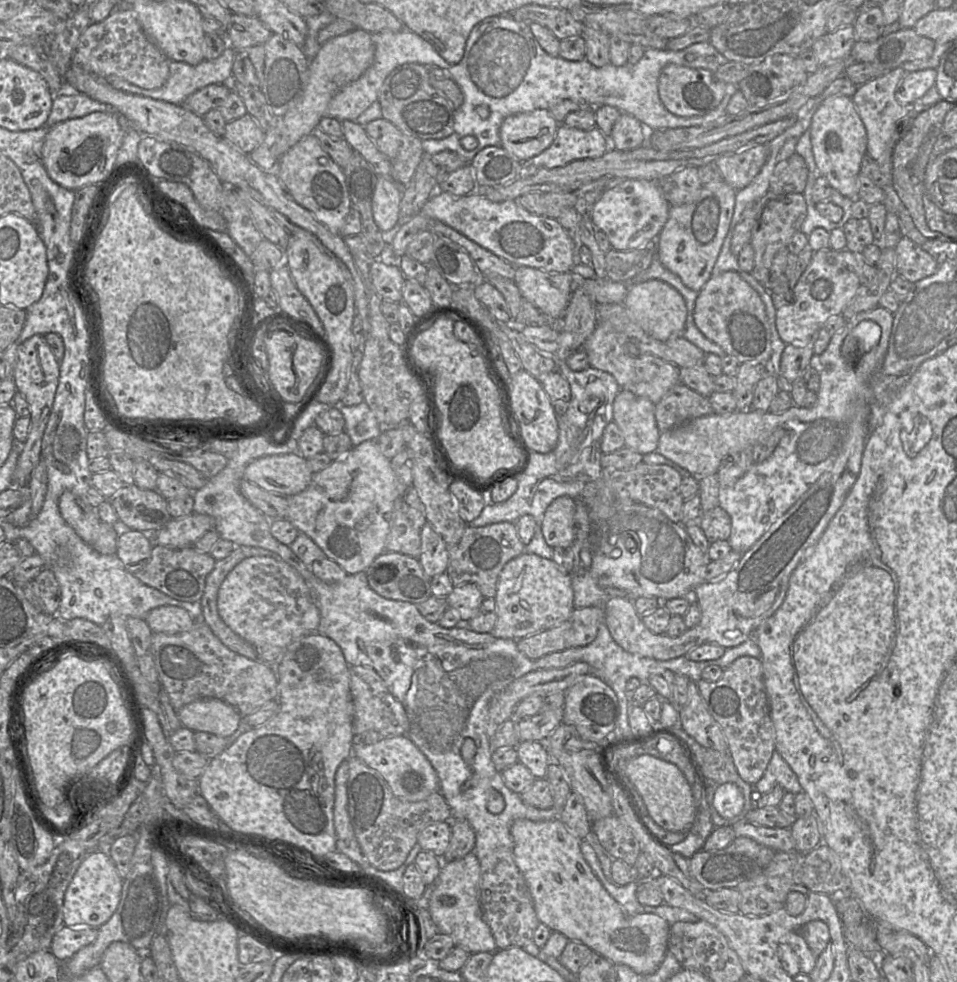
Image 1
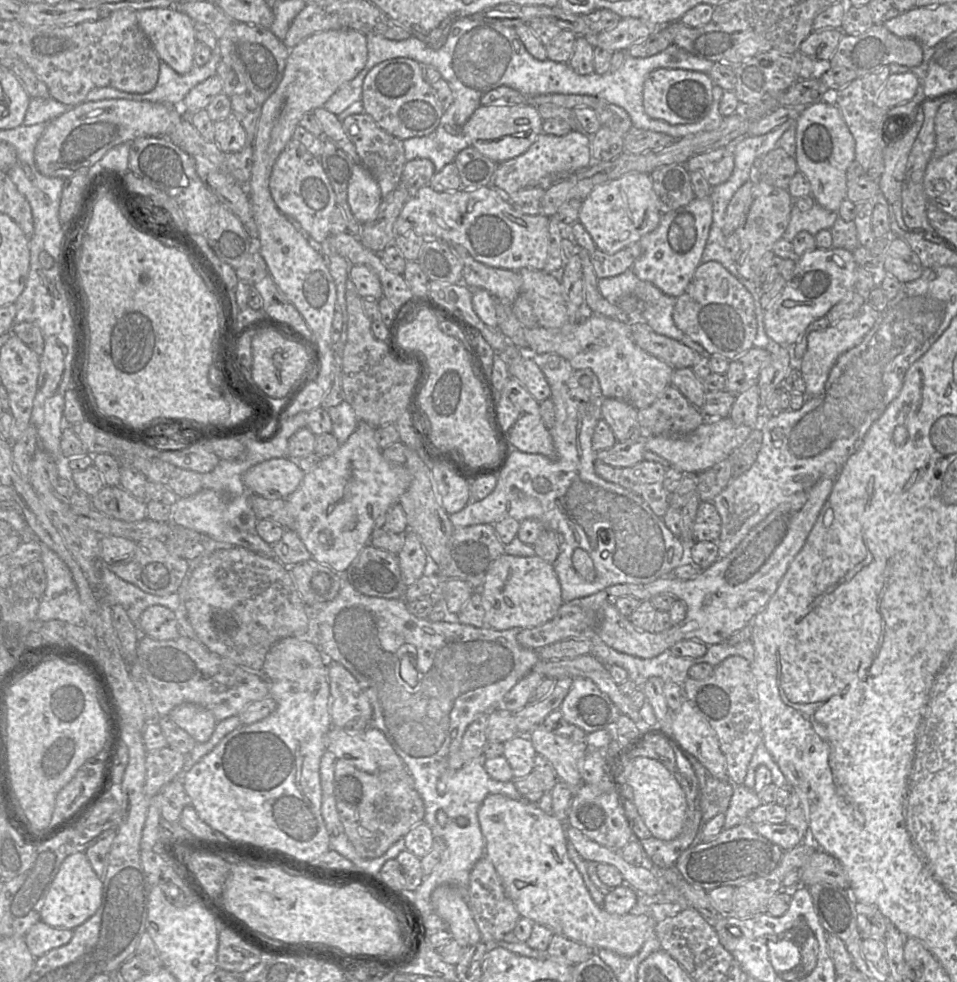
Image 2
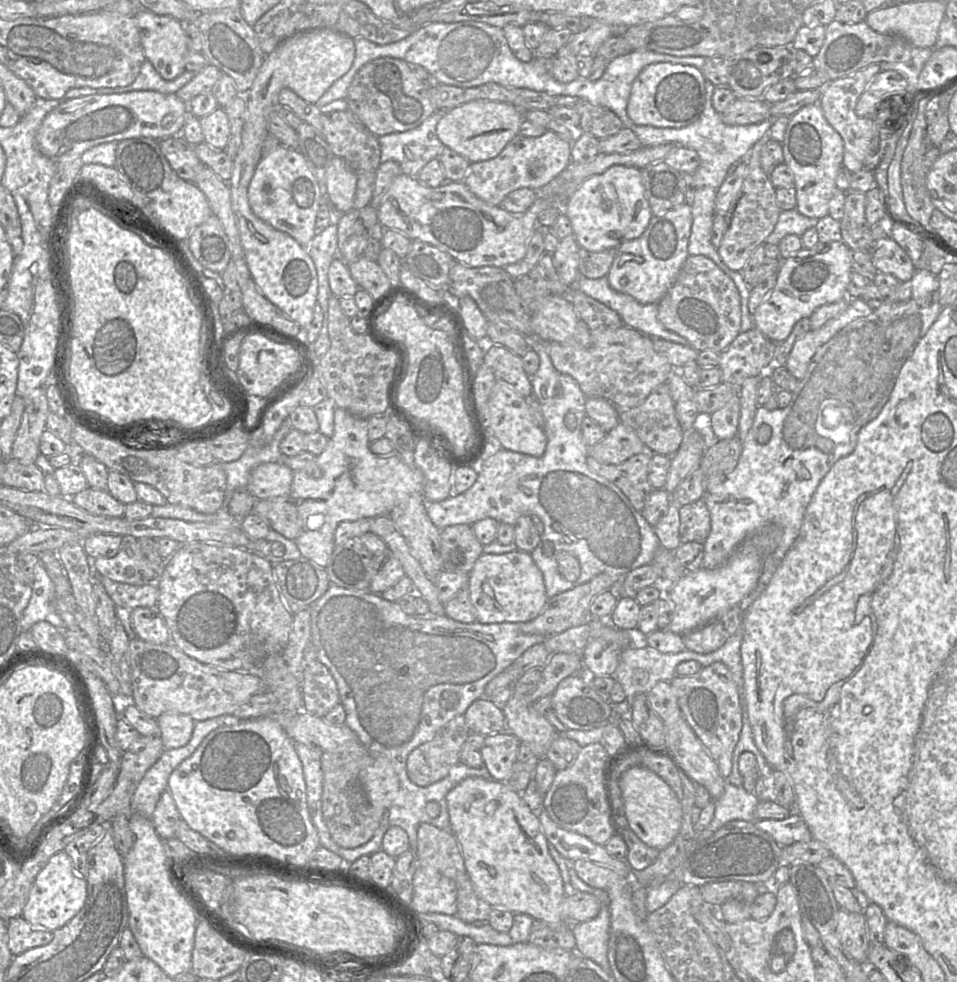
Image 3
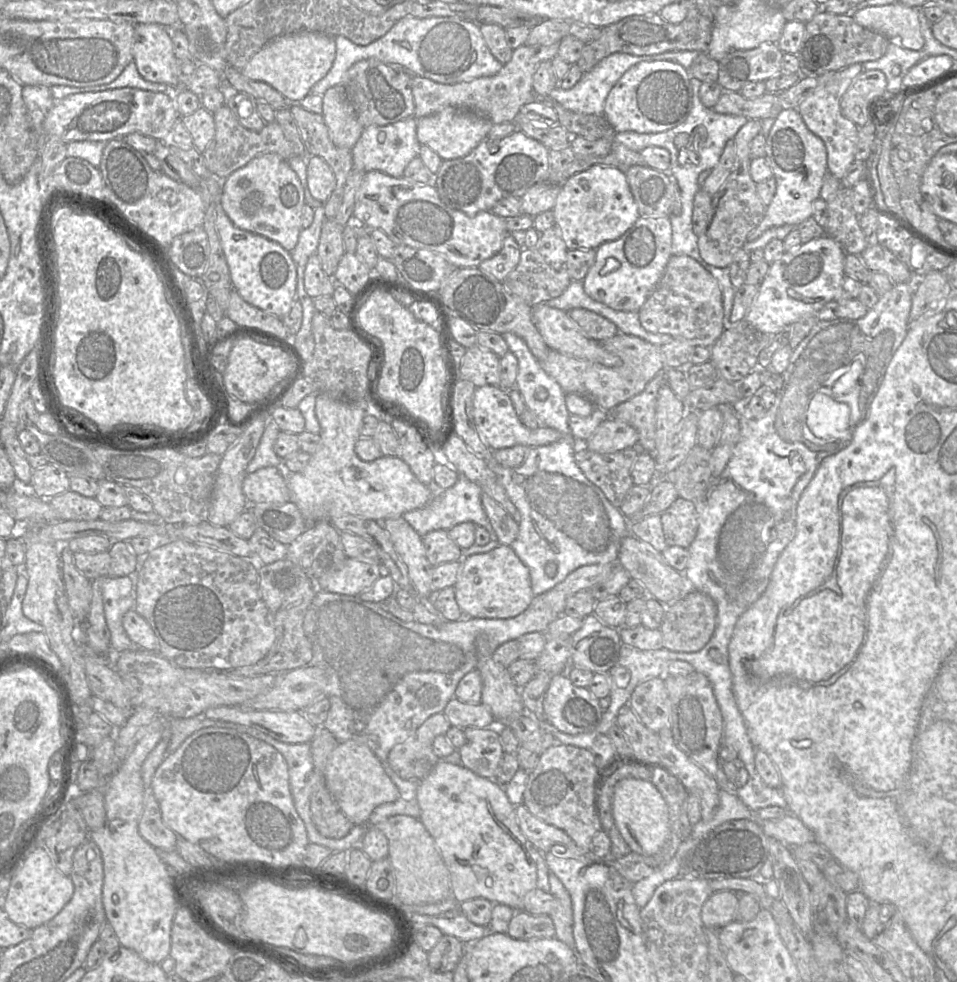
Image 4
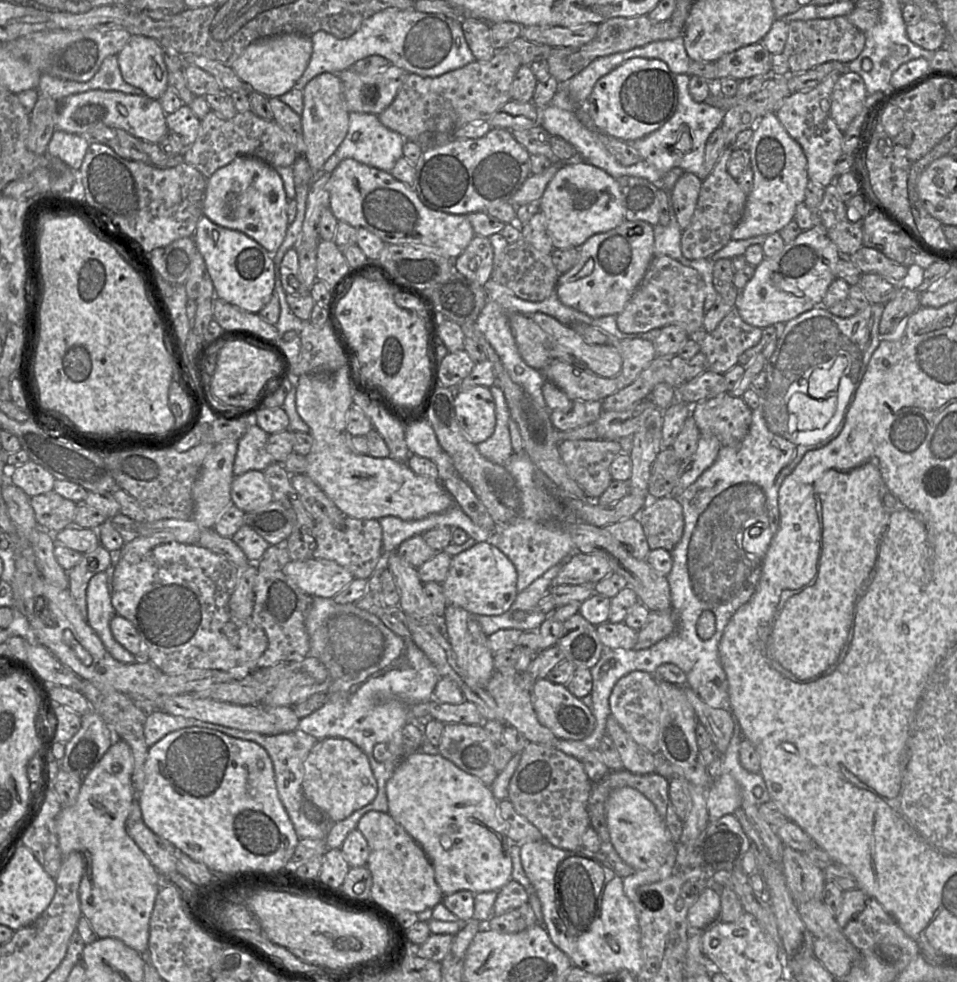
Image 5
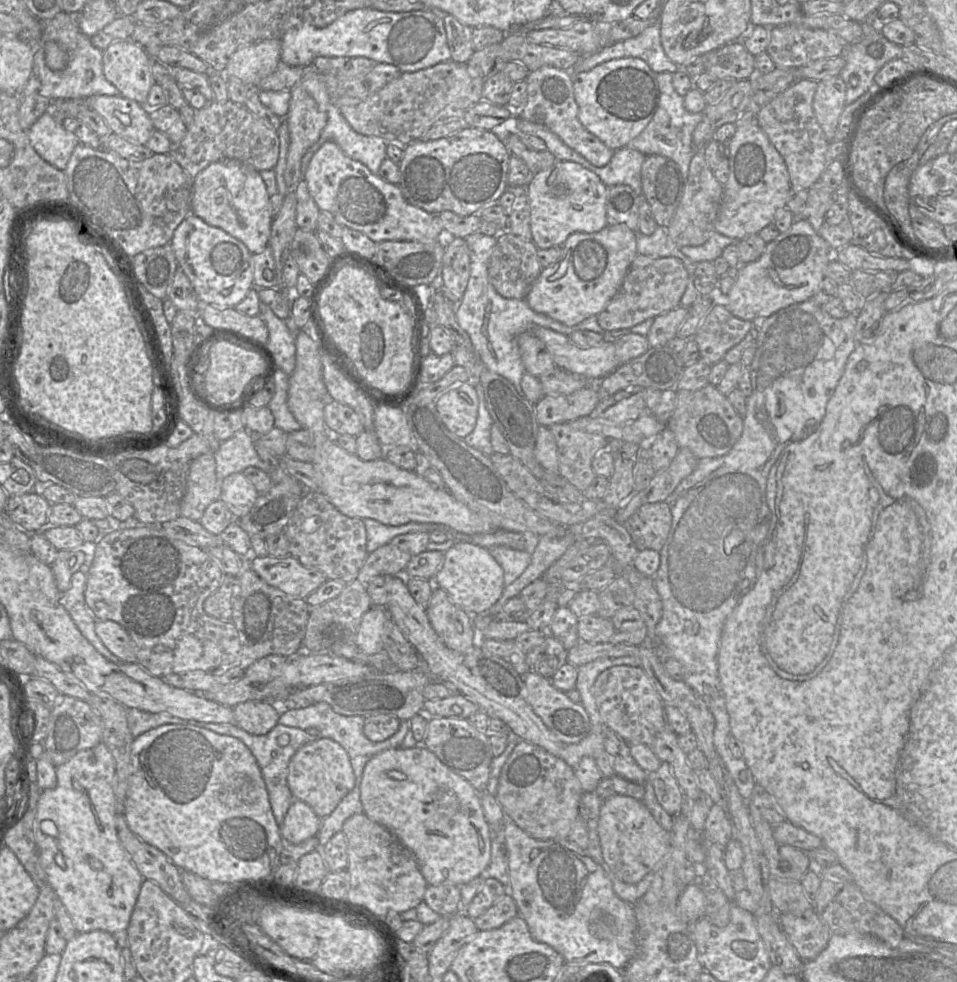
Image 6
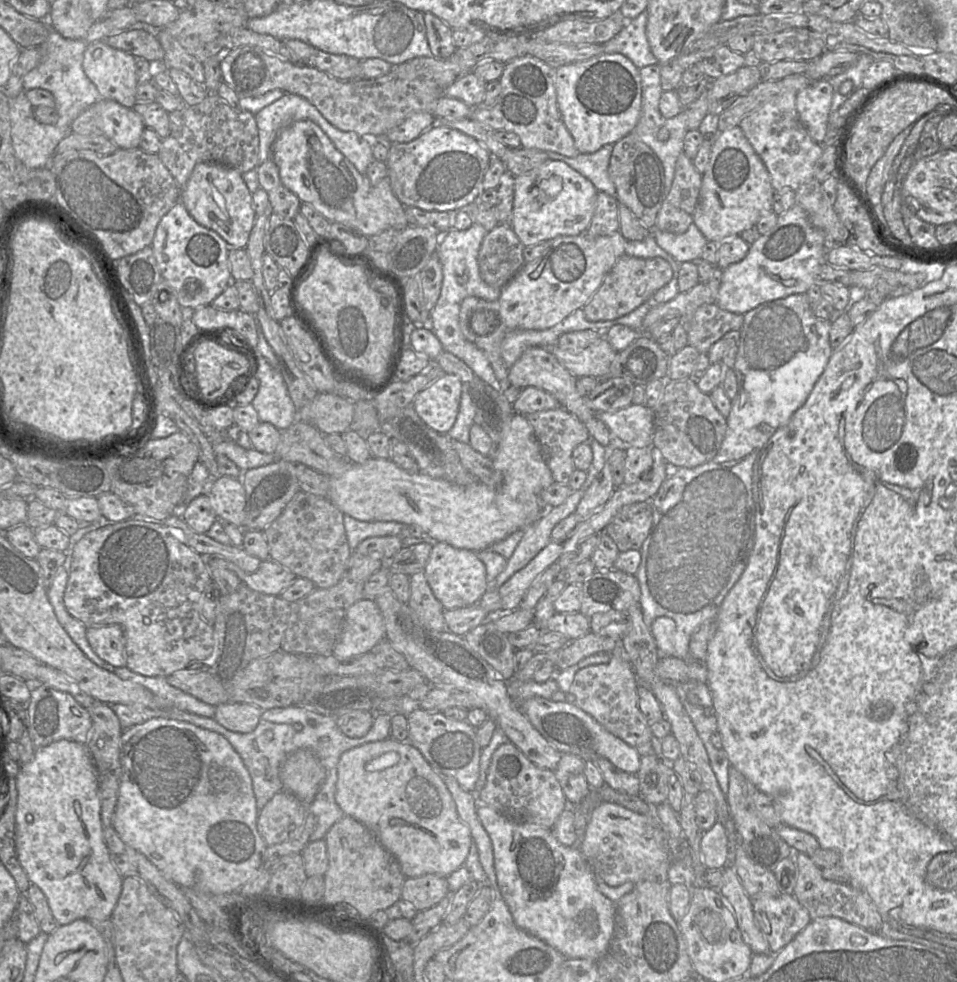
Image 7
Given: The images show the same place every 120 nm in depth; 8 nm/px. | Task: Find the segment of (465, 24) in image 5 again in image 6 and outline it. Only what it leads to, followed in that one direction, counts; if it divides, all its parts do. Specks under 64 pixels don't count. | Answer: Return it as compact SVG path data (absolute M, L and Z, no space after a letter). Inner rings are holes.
M443 15L443 21L451 53L450 61L467 63L475 52L472 44L472 28L452 15Z

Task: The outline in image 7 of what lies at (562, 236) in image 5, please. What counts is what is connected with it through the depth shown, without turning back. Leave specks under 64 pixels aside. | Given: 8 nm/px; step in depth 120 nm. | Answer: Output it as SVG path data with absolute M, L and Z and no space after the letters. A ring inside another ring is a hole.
M548 159L532 171L514 177L514 200L510 227L525 245L557 236L580 235L593 217L598 190L594 184L562 161Z

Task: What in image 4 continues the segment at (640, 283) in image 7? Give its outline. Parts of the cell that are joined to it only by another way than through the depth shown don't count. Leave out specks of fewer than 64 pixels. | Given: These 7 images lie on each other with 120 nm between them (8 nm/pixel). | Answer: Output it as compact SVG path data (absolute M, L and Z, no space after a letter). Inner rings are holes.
M673 255L643 306L638 310L641 325L691 346L710 348L724 332L722 291L717 279L698 261L687 255Z

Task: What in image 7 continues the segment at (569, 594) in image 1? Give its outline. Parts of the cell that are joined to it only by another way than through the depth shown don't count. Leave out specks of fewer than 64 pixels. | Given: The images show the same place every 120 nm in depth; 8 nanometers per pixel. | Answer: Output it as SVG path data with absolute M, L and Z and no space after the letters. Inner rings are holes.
M445 542L433 544L422 572L433 594L446 610L474 606L488 589L486 567L478 558L477 552L456 548Z

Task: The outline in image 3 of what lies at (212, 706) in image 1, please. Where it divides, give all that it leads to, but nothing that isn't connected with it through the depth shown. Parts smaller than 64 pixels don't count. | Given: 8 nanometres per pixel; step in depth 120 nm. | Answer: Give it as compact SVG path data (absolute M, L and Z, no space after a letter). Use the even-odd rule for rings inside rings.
M164 713L157 719L164 749L179 748L188 743L195 721L188 715Z

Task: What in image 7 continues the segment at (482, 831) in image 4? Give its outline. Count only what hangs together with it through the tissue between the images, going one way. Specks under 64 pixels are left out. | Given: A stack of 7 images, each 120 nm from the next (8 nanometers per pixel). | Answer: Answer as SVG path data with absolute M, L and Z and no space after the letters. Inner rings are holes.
M387 738L344 752L337 764L335 801L345 816L366 826L378 842L397 860L406 878L428 874L447 877L462 867L473 844L468 826L460 819L443 779L423 755L408 742Z

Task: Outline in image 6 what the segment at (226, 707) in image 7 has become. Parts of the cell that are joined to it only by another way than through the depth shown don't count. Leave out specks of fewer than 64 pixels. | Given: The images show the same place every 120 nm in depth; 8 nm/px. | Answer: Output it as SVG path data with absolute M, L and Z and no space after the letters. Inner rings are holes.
M247 701L232 707L233 724L253 735L264 735L278 724L282 708L269 701Z

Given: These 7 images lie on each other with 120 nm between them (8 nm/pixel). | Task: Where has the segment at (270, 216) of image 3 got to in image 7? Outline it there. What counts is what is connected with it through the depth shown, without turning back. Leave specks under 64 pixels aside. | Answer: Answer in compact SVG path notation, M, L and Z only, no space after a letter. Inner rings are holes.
M199 163L181 189L180 202L198 224L216 232L230 248L245 249L257 215L242 173L220 163Z

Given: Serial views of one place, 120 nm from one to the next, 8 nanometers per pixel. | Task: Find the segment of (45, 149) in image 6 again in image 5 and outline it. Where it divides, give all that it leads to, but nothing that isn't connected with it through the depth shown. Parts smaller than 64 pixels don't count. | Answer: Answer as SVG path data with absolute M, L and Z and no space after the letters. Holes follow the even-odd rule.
M55 130L47 146L47 155L78 170L90 143L85 136Z

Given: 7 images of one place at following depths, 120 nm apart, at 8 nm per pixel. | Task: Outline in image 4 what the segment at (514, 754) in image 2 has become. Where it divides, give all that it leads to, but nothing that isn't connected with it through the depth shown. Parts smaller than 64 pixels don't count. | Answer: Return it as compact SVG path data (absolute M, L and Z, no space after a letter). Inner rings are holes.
M465 728L465 744L457 749L461 765L475 774L495 779L500 761L504 755L499 728Z

